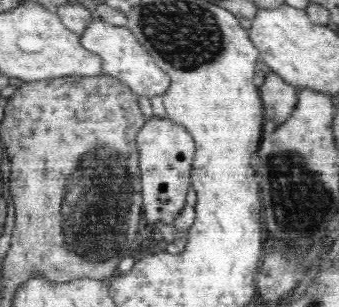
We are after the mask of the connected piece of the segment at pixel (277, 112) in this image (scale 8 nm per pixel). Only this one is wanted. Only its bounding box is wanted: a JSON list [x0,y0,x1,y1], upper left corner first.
[258,72,299,125]

